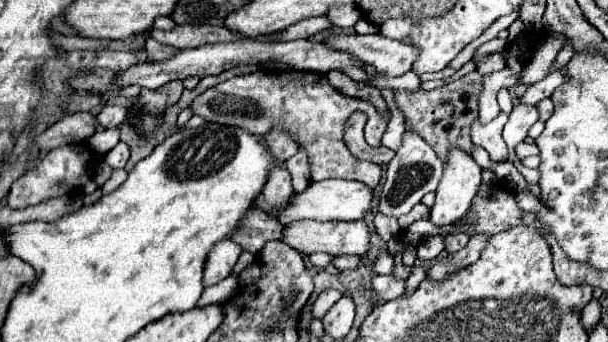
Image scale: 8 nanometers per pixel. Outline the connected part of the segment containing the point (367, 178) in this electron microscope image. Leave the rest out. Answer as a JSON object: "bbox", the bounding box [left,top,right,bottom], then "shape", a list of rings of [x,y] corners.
{"bbox":[190,70,388,188],"shape":[[[258,70],[240,74],[196,96],[190,108],[196,116],[202,116],[210,122],[242,126],[258,134],[266,134],[274,126],[288,130],[290,138],[306,148],[314,182],[328,178],[348,178],[340,174],[350,174],[352,180],[364,182],[370,188],[376,188],[376,184],[380,182],[382,166],[354,158],[344,144],[344,130],[348,118],[354,112],[364,112],[368,116],[368,124],[364,128],[366,142],[370,146],[380,146],[380,138],[386,130],[388,120],[380,116],[368,102],[338,94],[338,90],[334,90],[326,82],[324,74],[296,70]]]}

